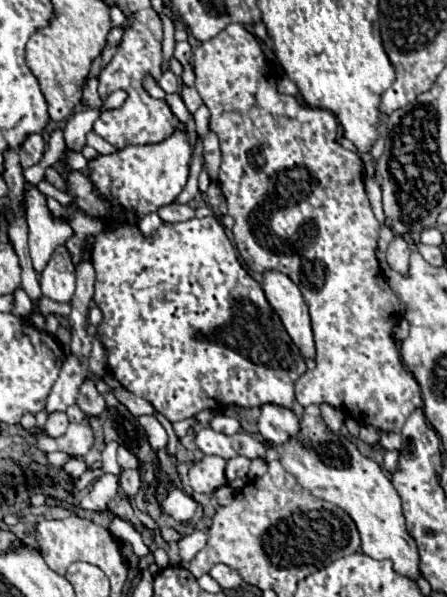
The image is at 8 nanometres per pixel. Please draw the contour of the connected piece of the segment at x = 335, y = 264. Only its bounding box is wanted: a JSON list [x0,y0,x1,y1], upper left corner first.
[192,24,422,432]

